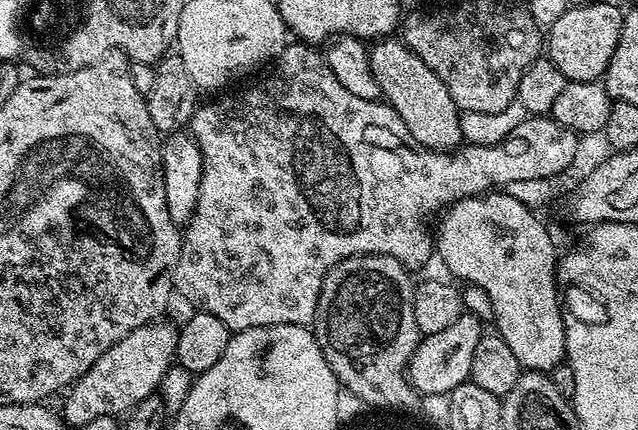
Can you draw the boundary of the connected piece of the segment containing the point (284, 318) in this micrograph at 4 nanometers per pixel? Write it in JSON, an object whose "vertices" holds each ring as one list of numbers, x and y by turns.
{"vertices":[[303,41,289,42,283,53,271,64,270,70,272,72,265,79,260,79,257,83,234,92,233,95,221,94,216,97,221,99,216,99,213,103,201,102,190,124,192,140,202,153,202,177,198,185,196,204,192,210,192,220,182,231,180,256,172,282,175,294,179,298,181,295,186,302,193,303,193,308,218,317,218,321,225,323,233,333,255,327,291,323,299,327,308,327,316,317,324,278,341,261,355,255,389,255,408,268,409,272,416,273,416,270,426,266,428,258,433,258,434,255,434,235,430,227,428,231,428,223,424,219,430,218,431,215,439,216,458,199,482,195,492,188,506,189,514,181,555,180,556,175,562,174,575,161,576,150,581,143,575,131,558,125,558,121,550,117,529,117,522,121,522,125,518,125,518,129,510,129,510,133,502,137,502,141,489,147,465,142,454,151,435,151,414,141,410,129,406,129,402,117,398,117,398,113,389,103,379,98,366,100,350,93,337,77,334,77,325,56,315,46]]}

